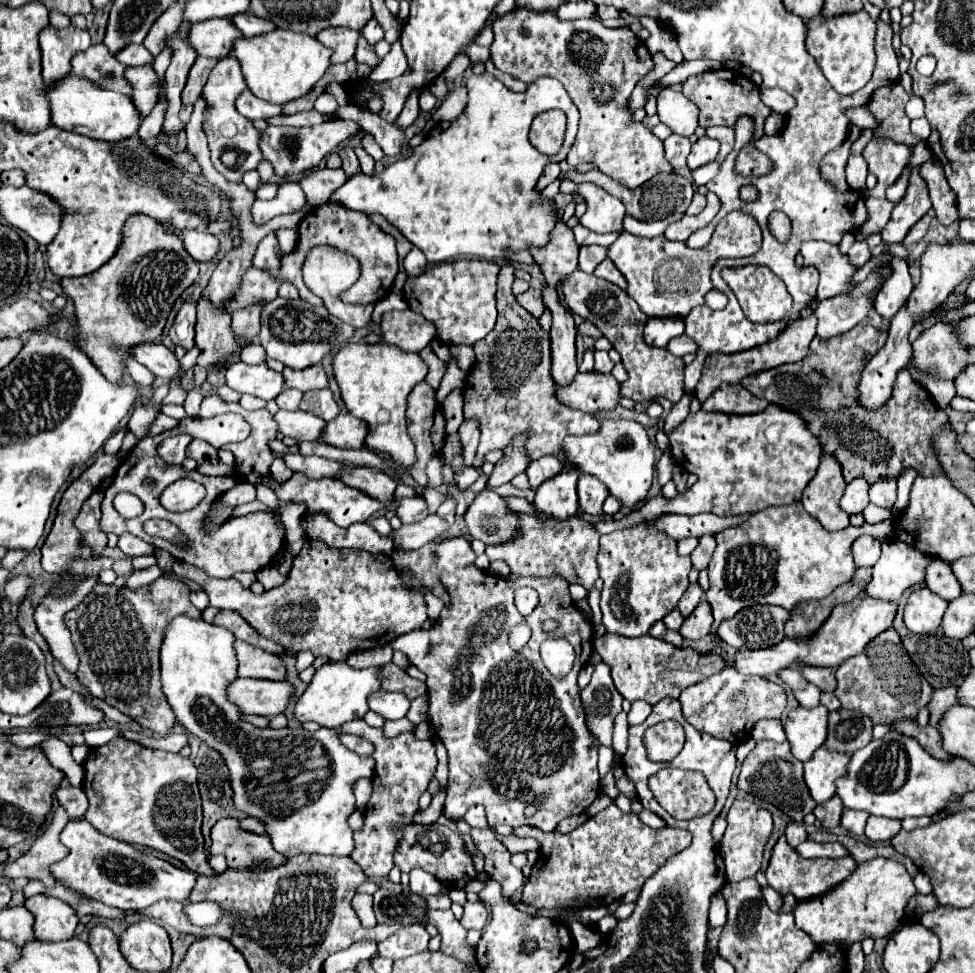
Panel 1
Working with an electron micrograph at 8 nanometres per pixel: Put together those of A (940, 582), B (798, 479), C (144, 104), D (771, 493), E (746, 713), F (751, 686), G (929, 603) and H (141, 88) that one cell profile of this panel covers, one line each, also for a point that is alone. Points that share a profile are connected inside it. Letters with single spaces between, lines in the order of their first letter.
A
B D
C H
E F
G

